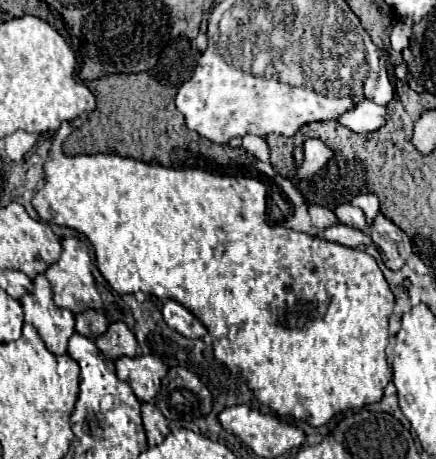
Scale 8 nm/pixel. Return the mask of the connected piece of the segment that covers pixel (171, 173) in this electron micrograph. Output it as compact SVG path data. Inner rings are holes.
M62 123L60 131L56 133L52 151L44 165L46 185L34 195L32 205L44 221L72 227L88 237L88 241L92 243L96 251L96 265L112 289L116 289L120 295L142 291L146 295L156 295L158 299L176 299L180 305L188 307L188 311L192 311L192 315L196 315L202 321L202 325L208 329L208 333L212 335L214 357L228 367L238 367L240 373L246 377L248 387L254 391L256 399L262 405L270 405L270 409L280 417L290 415L312 427L320 427L328 423L336 413L342 413L346 409L364 407L382 399L384 387L392 379L392 369L387 361L387 347L391 341L390 333L388 333L388 317L394 309L394 295L372 255L368 255L366 251L354 249L354 247L344 247L340 243L318 239L302 231L268 225L266 223L266 187L258 179L214 175L202 169L168 169L162 165L150 165L144 161L126 159L118 155L66 157L62 153L62 141L68 137L70 131L72 131L72 125Z

